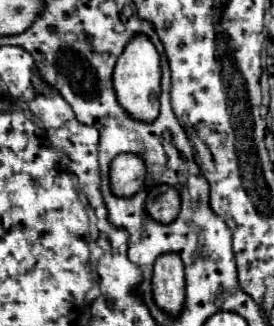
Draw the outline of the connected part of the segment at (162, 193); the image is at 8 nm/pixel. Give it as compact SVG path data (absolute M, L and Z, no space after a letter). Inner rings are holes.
M168 184L152 186L152 190L148 192L148 198L146 198L146 210L152 218L156 218L158 222L164 222L164 224L176 220L176 216L180 212L178 190Z

